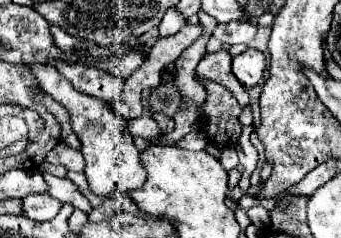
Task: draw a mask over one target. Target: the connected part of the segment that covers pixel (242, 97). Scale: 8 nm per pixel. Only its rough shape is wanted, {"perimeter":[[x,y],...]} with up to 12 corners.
{"perimeter":[[205,55],[195,69],[199,81],[225,85],[241,109],[251,107],[248,91],[231,73],[231,55]]}

